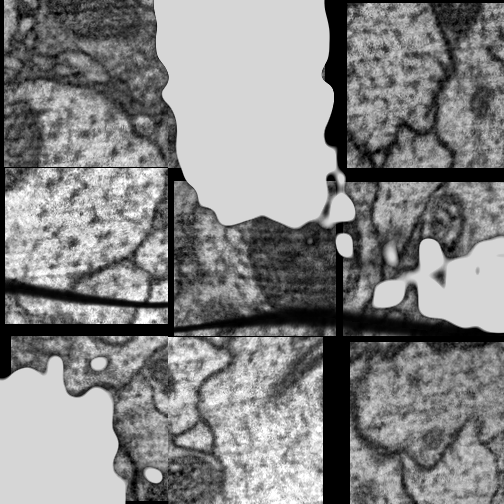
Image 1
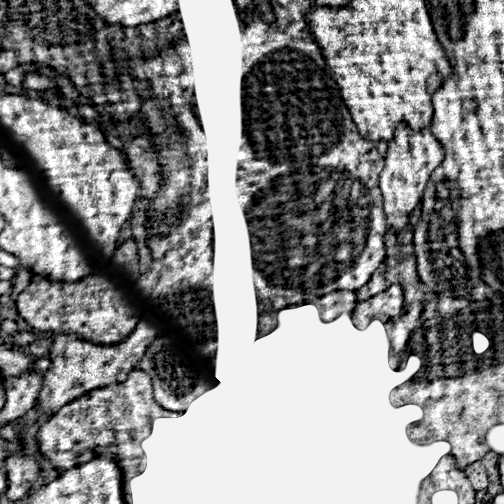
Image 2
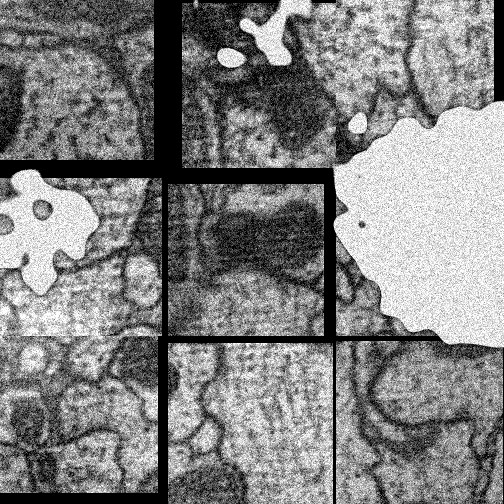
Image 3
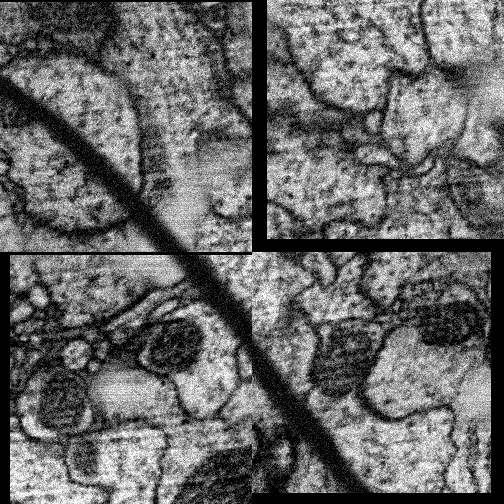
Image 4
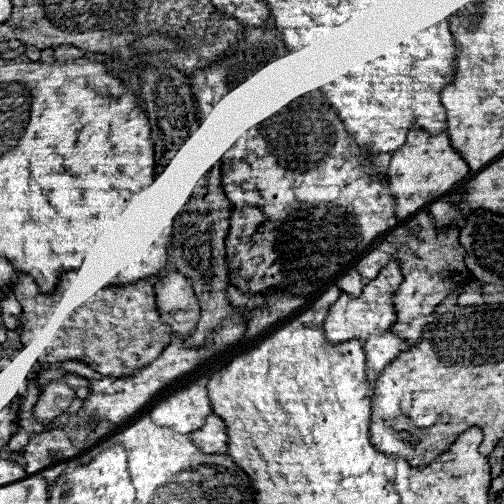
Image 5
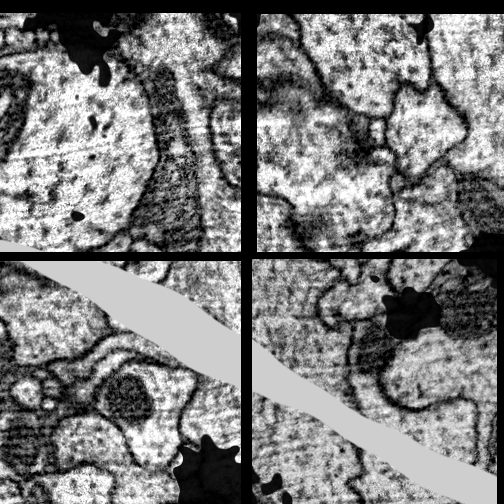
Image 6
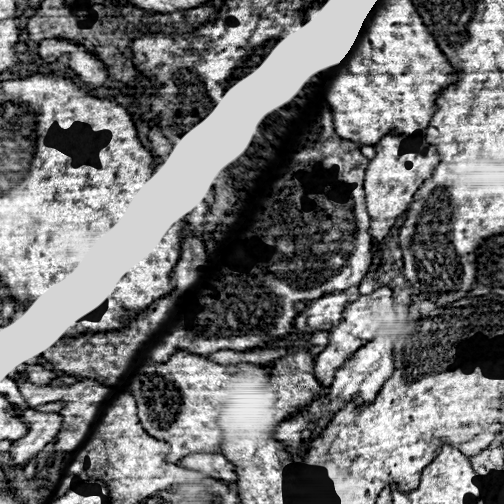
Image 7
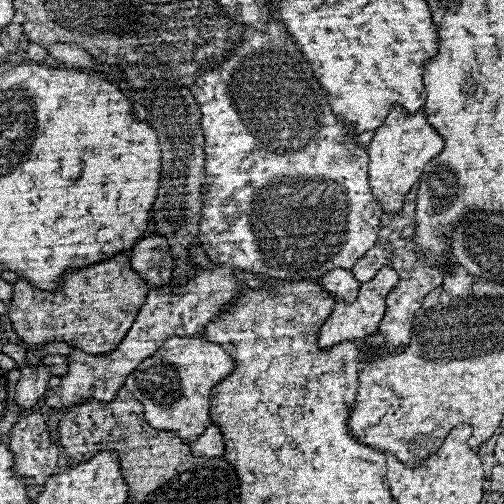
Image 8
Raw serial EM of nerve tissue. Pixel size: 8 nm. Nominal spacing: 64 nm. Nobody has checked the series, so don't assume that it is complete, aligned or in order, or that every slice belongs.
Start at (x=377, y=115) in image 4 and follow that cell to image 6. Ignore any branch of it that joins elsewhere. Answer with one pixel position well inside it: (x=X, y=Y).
(x=377, y=127)

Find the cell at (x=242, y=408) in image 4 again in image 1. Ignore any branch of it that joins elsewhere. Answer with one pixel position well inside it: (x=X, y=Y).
(x=200, y=439)

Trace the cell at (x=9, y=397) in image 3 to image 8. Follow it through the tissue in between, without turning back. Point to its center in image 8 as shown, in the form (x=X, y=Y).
(x=37, y=457)

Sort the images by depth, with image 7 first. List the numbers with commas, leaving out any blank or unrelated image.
7, 2, 1, 8, 5, 3, 6, 4

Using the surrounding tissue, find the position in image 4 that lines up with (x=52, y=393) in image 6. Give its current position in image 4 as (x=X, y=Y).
(x=94, y=356)

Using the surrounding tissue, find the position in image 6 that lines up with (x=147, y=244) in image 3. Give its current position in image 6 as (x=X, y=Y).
(x=153, y=223)

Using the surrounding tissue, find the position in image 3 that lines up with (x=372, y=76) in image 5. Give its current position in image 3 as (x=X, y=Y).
(x=342, y=47)

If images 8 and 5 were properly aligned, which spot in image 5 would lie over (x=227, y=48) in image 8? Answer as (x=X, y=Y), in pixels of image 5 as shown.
(x=217, y=38)

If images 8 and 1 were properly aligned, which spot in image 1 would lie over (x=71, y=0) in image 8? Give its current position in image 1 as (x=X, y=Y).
(x=74, y=6)

